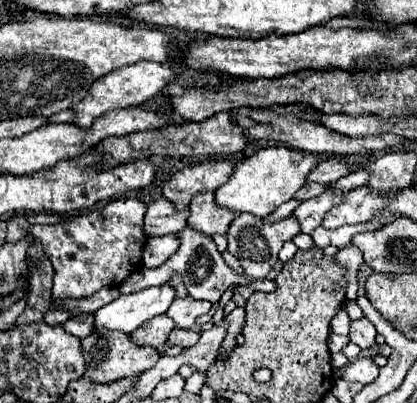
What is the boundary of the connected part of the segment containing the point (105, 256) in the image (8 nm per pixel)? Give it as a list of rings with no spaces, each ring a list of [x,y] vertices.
[[[117,199],[107,203],[98,210],[93,210],[85,215],[75,215],[63,223],[55,223],[55,225],[33,225],[29,229],[31,239],[41,241],[45,255],[51,259],[53,269],[55,269],[55,277],[53,277],[53,301],[61,299],[83,299],[89,297],[93,293],[97,293],[103,287],[113,287],[119,285],[119,281],[127,279],[139,265],[141,265],[141,249],[143,243],[147,241],[143,229],[141,229],[141,221],[145,215],[145,205],[137,199]]]

